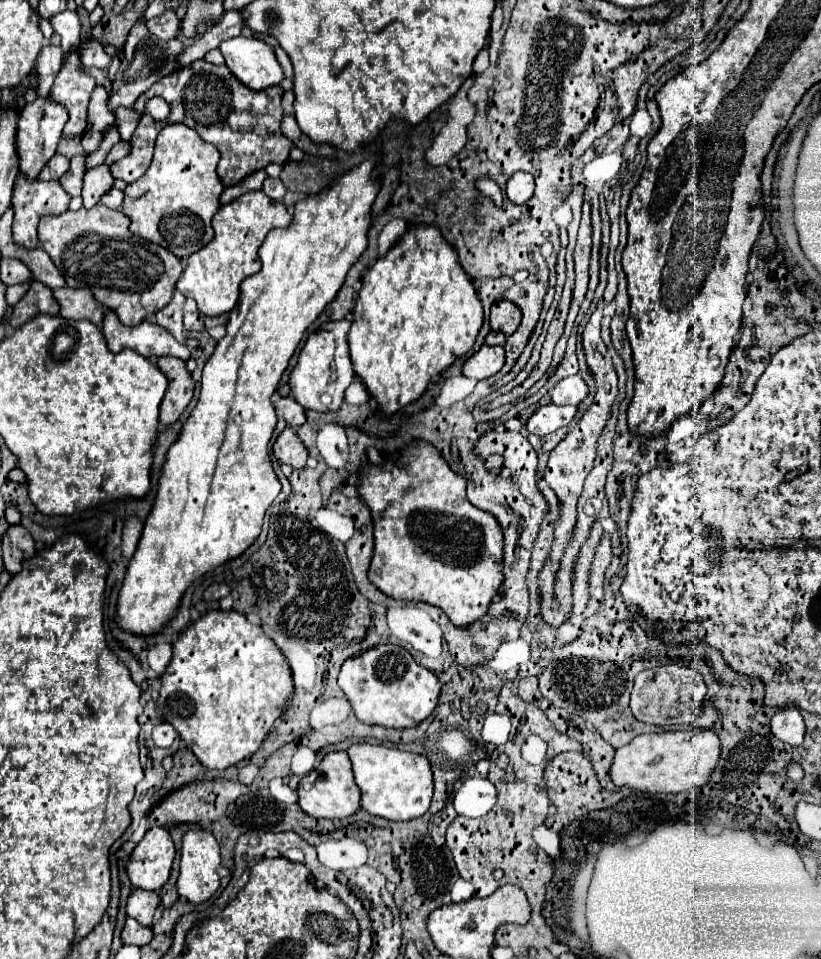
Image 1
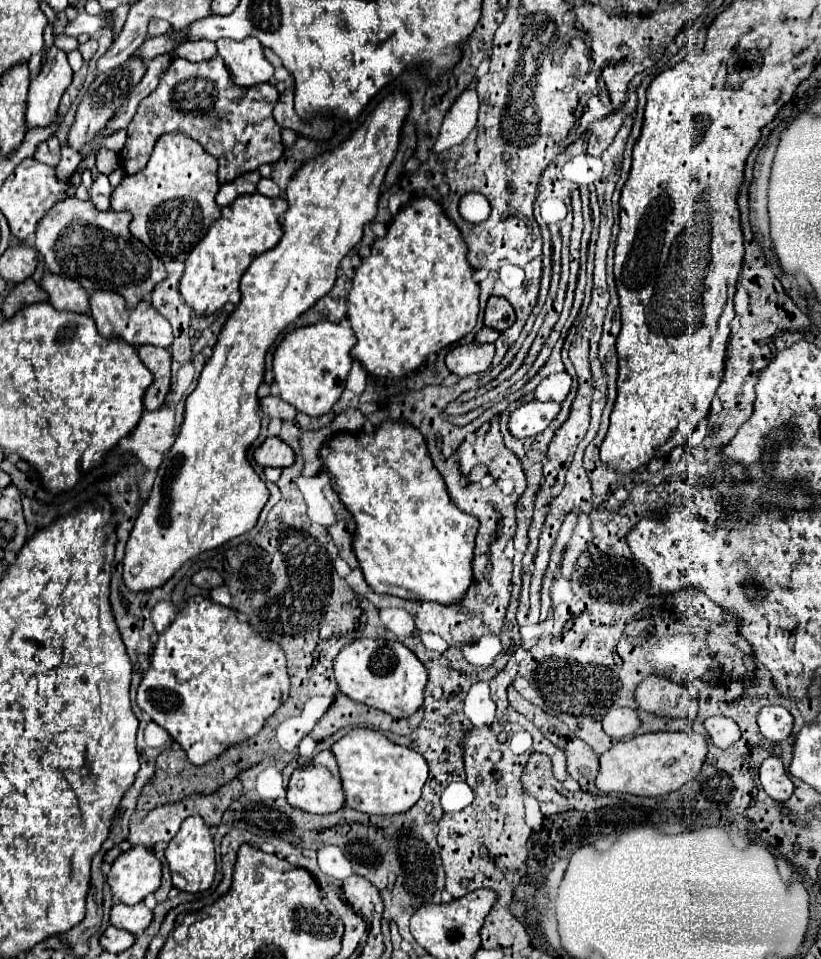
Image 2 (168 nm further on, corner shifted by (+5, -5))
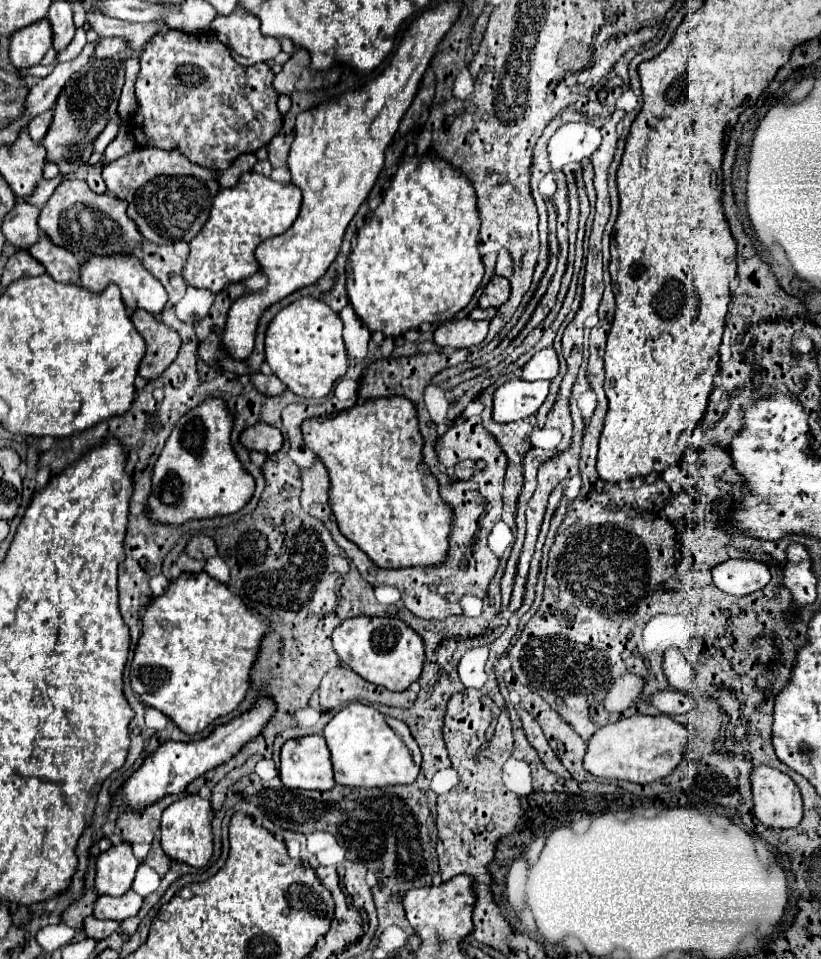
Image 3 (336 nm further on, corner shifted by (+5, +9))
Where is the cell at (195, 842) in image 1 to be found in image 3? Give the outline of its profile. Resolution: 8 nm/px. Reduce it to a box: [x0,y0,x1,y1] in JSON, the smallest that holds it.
[162,794,214,868]

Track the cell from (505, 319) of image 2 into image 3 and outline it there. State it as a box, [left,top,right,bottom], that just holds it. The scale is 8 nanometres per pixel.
[480,276,510,308]

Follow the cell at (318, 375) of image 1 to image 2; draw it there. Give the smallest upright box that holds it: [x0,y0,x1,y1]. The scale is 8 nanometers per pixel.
[272,322,356,416]

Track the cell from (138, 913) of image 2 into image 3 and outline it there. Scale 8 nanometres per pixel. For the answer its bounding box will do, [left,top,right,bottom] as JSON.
[94,890,144,922]

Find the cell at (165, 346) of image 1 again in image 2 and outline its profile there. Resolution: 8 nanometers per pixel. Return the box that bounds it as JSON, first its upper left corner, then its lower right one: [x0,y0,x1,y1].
[90,290,172,348]

